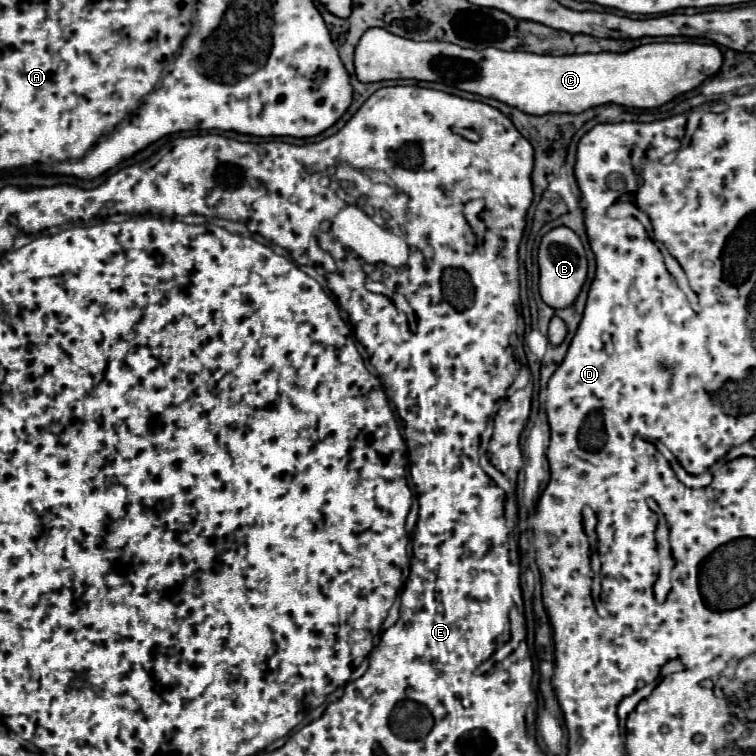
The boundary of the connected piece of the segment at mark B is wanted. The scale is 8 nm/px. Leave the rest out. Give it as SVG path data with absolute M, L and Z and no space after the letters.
M557 226L557 228L549 230L541 238L537 262L539 262L539 272L541 272L539 292L541 292L543 302L555 310L571 306L587 278L587 258L585 258L585 248L583 248L579 236L567 226Z

